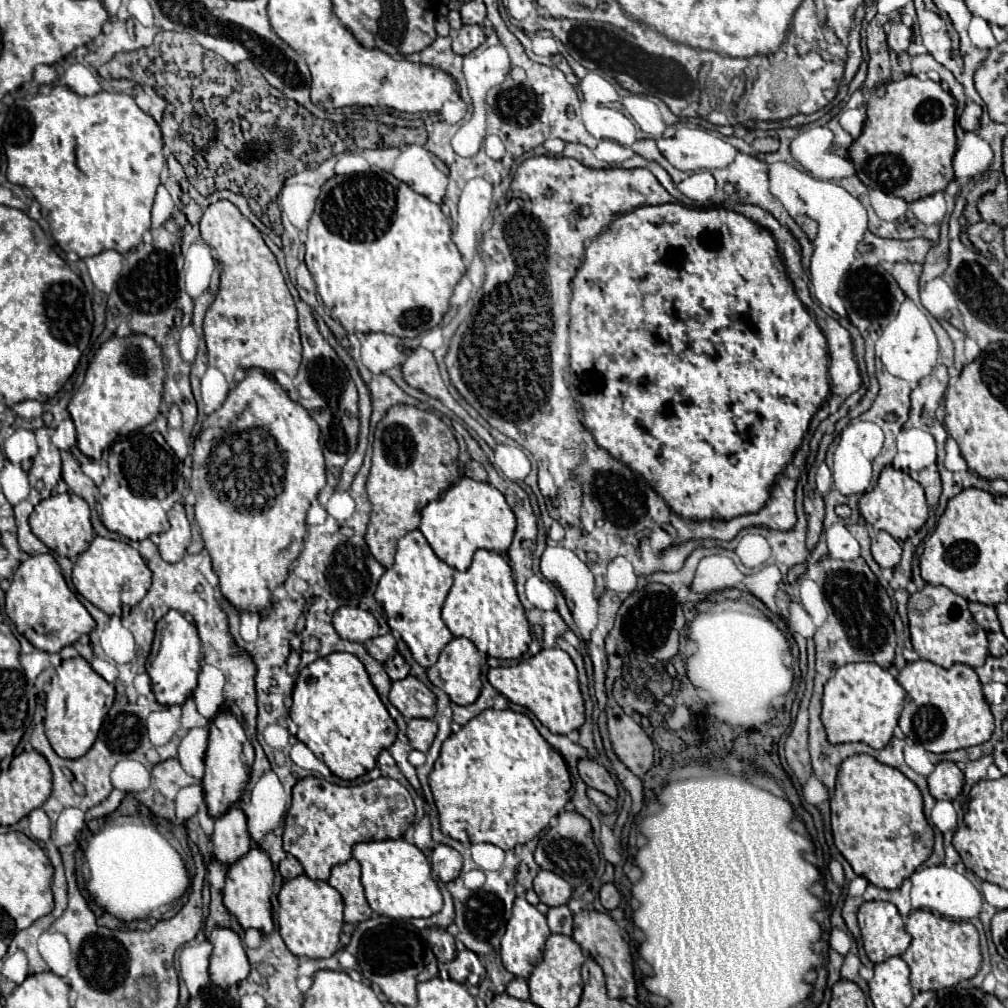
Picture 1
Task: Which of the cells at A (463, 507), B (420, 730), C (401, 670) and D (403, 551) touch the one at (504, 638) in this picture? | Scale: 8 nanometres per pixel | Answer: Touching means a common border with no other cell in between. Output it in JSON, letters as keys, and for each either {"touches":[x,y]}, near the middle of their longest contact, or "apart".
{"A":{"touches":[473,555]},"B":"apart","C":"apart","D":{"touches":[443,605]}}

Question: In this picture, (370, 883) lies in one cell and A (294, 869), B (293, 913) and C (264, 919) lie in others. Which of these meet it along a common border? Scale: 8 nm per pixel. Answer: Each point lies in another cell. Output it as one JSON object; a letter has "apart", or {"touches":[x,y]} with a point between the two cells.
{"A":"apart","B":"apart","C":"apart"}

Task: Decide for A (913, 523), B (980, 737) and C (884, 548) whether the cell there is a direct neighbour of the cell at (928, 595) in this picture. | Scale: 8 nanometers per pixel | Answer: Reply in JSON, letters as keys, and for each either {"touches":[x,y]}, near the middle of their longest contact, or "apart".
{"A":"apart","B":{"touches":[947,667]},"C":"apart"}

